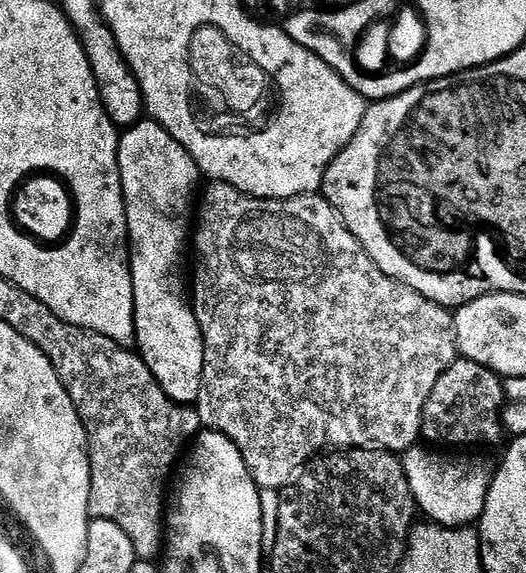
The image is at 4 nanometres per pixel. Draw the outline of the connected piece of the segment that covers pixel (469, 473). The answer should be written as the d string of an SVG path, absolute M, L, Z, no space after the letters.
M417 446L403 453L401 464L407 476L407 481L410 482L413 501L419 511L421 508L427 515L425 517L433 523L440 524L446 528L467 527L479 521L481 514L484 512L491 484L491 467L488 468L484 461L474 456L454 456L440 452L443 451L428 446Z

